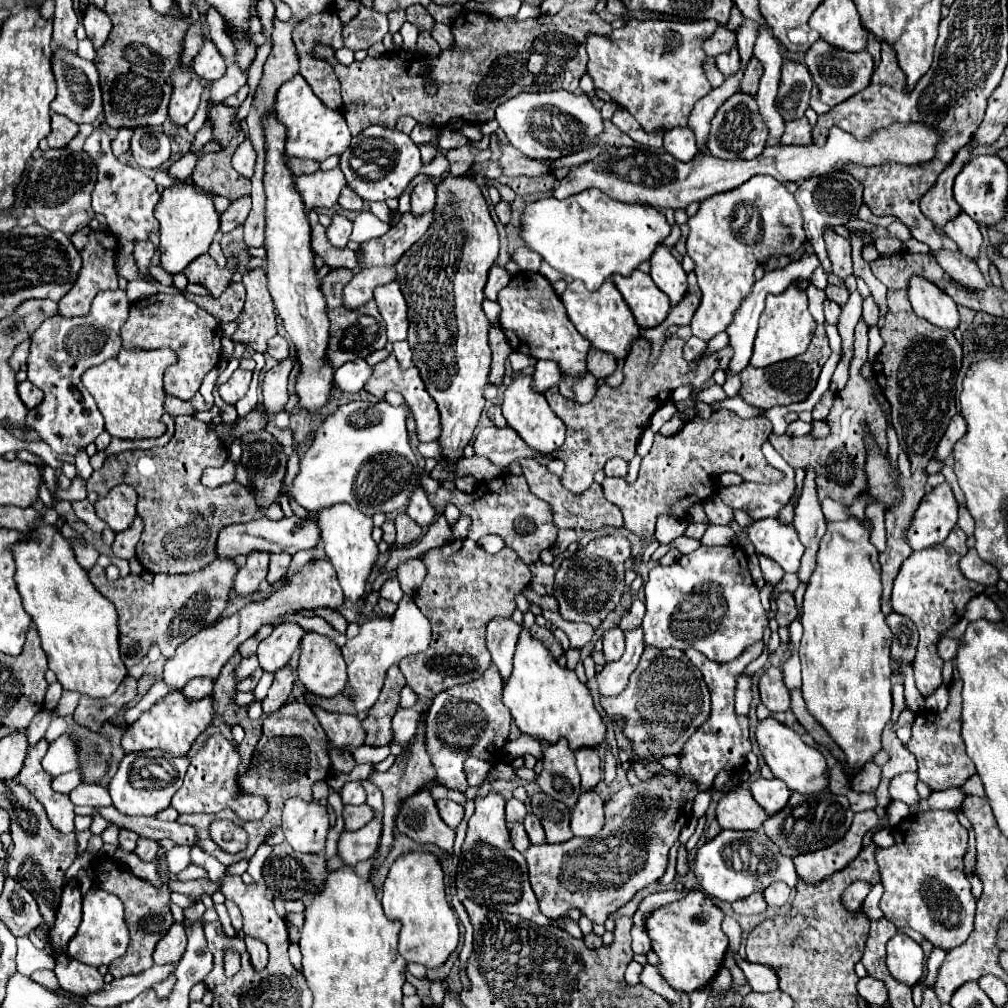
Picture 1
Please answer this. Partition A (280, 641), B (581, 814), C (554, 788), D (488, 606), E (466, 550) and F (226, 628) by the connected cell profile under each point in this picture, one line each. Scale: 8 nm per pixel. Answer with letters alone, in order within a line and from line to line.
A
B
C
D E
F

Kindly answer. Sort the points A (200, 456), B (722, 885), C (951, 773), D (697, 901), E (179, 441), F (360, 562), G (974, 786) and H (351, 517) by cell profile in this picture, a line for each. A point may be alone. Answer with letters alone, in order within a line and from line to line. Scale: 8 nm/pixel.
A E
B
C
D
F H
G

